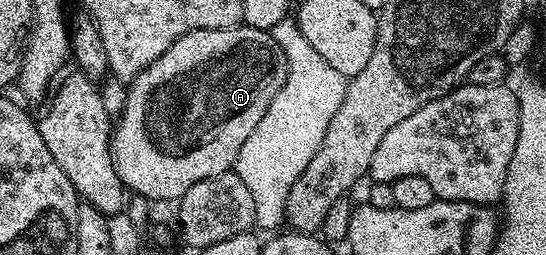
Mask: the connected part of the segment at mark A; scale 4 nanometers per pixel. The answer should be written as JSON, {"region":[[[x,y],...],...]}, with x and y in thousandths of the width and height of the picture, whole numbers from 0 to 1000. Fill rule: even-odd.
{"region":[[[436,98],[364,114],[328,145],[299,224],[255,282],[234,329],[233,412],[203,529],[207,643],[222,722],[267,788],[328,788],[350,725],[421,667],[432,643],[438,584],[445,584],[445,553],[460,537],[467,490],[482,475],[489,412],[496,412],[504,365],[518,349],[518,318],[526,318],[526,224],[495,125]]]}

